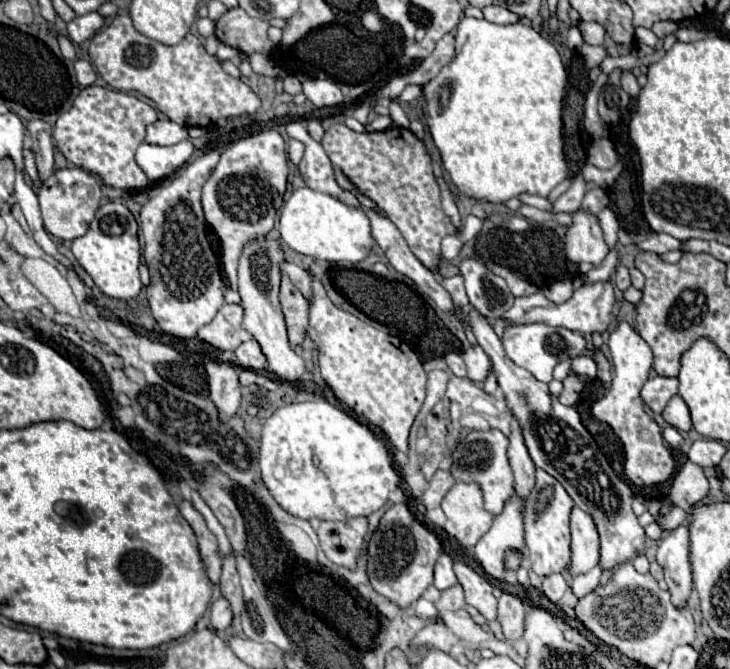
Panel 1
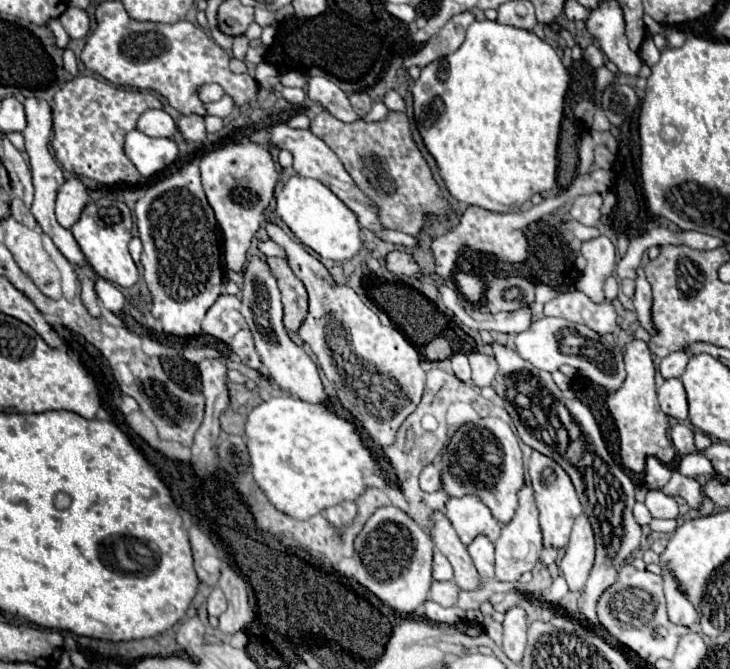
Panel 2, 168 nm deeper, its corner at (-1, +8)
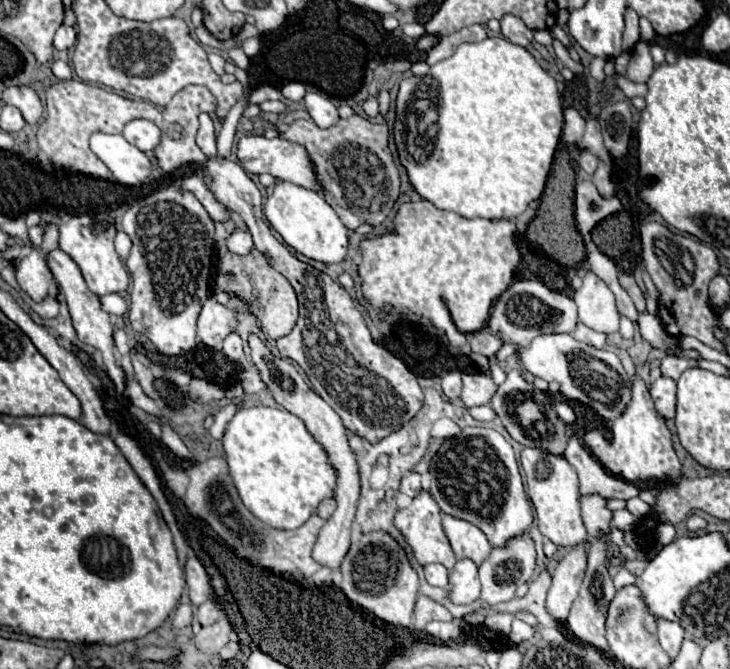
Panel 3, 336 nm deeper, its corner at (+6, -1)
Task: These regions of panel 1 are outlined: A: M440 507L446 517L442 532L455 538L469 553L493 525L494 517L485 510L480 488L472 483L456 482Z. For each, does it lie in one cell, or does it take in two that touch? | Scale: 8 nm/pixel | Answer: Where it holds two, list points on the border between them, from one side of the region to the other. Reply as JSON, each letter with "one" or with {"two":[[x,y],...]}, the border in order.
{"A":"one"}

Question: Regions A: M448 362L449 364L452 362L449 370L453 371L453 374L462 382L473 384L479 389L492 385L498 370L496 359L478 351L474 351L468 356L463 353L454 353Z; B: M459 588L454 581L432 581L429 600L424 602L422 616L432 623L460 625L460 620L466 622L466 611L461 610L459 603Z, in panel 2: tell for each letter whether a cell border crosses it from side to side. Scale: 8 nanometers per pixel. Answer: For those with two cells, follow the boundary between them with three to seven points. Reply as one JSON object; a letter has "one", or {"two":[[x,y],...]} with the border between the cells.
{"A":{"two":[[467,356],[470,366],[470,381],[472,383]]},"B":{"two":[[429,600],[432,599],[444,606],[457,605]]}}

